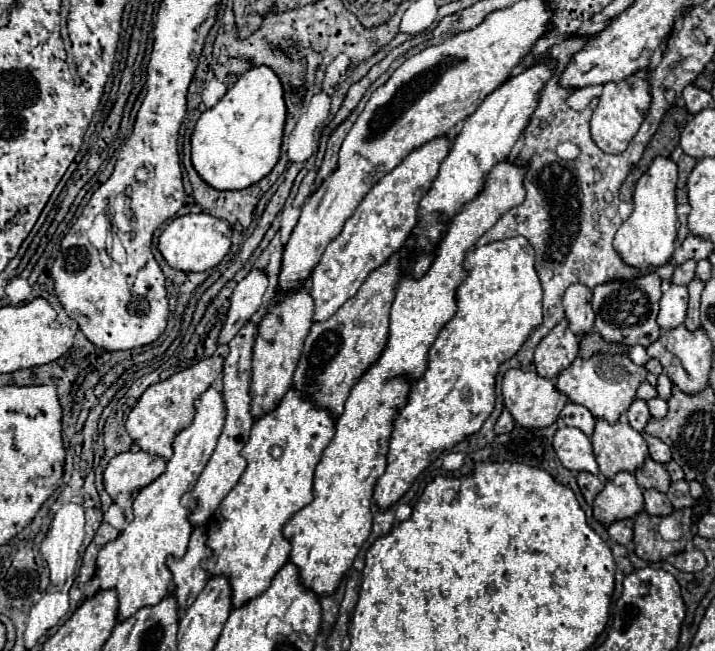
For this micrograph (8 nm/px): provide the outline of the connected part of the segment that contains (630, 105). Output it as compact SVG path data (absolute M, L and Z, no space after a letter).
M629 76L621 82L607 82L603 86L603 94L599 96L599 104L591 118L591 136L595 144L607 154L623 152L633 140L633 136L637 134L639 126L643 124L645 114L649 112L649 106L651 106L649 80L639 76Z

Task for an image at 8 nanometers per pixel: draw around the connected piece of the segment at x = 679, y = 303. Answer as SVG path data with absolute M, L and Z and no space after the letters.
M669 284L669 288L663 292L661 304L659 304L661 308L659 308L657 324L661 326L661 330L673 330L685 322L687 298L689 298L689 294L687 294L685 286Z

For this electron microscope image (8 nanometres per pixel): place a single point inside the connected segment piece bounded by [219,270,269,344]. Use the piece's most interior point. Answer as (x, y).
(248, 294)

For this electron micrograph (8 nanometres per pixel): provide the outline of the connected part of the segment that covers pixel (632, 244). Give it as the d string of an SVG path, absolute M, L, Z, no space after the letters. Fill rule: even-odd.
M655 158L647 174L643 174L641 180L637 182L633 194L635 204L633 214L629 216L629 220L621 224L613 240L613 248L625 264L643 272L649 268L659 268L671 260L677 238L675 184L677 184L677 166L669 158Z

